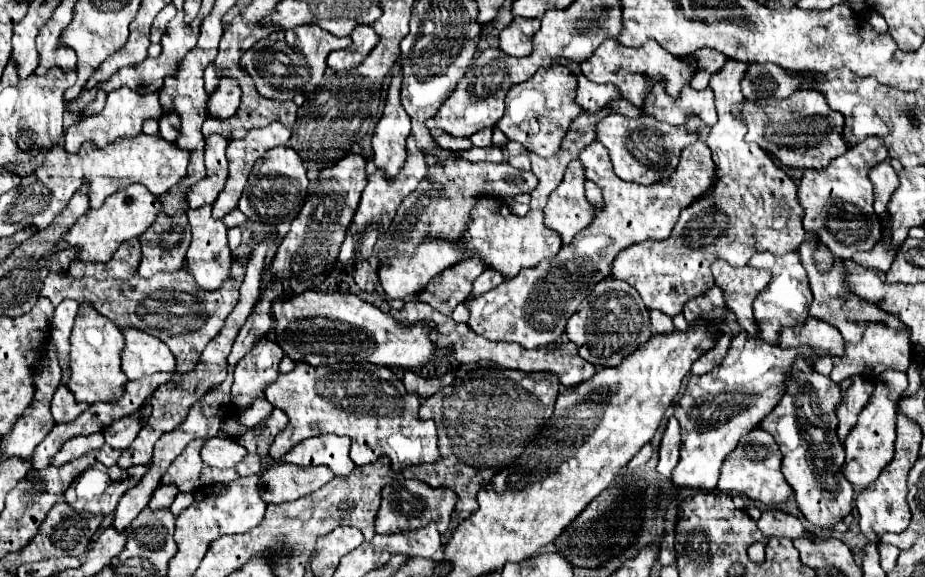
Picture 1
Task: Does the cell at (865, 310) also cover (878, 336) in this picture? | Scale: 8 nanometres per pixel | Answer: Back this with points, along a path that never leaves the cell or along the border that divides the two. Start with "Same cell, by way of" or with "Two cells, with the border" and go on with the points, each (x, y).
Two cells, with the border (846, 343), (860, 344), (861, 339), (864, 337), (865, 329), (872, 324), (885, 325), (886, 328), (898, 329), (899, 331), (906, 328)

